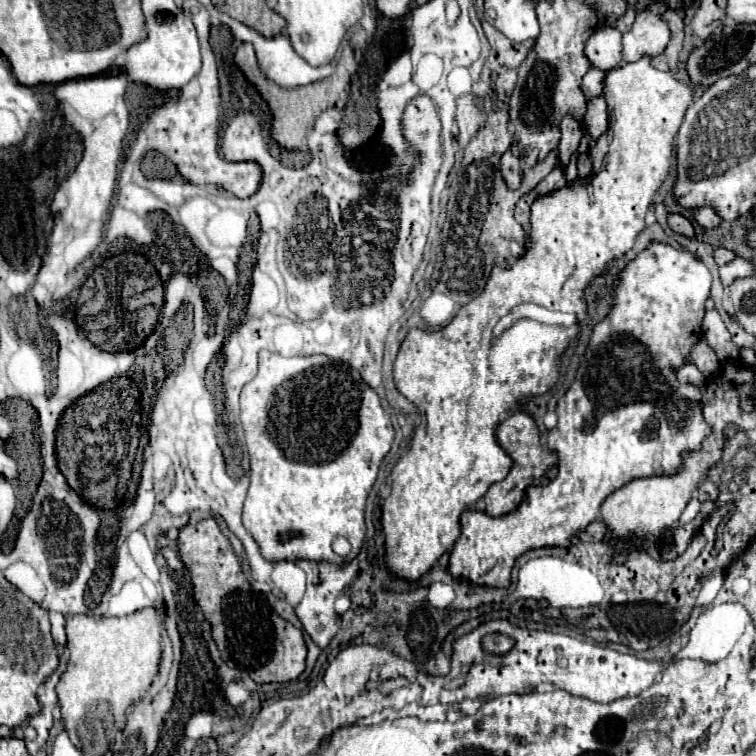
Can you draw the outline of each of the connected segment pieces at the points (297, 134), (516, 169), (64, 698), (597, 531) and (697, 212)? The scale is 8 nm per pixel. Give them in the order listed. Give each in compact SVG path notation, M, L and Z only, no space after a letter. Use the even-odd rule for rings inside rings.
M244 43L236 49L236 55L234 55L234 61L236 65L244 71L244 75L250 79L250 83L256 85L256 89L260 91L260 95L264 97L264 101L268 103L270 111L272 111L272 137L286 149L304 149L306 145L306 135L310 131L310 127L314 125L314 119L328 107L332 107L336 101L338 101L338 95L342 93L342 89L348 85L350 81L350 75L356 71L356 61L352 59L352 53L350 49L344 51L344 57L340 59L336 71L326 77L326 79L320 79L316 83L310 83L310 85L304 85L304 87L296 87L296 89L284 89L280 85L276 85L274 81L270 81L260 65L258 65L258 59L256 59L256 53L254 53L254 47L250 43Z
M506 151L502 155L500 173L502 173L504 181L506 181L506 187L516 191L520 187L520 179L522 179L522 175L520 175L520 157L514 155L512 151Z
M152 607L134 611L126 617L66 617L66 647L70 651L70 661L66 673L62 673L56 685L56 693L64 727L68 729L74 745L76 733L82 733L80 737L84 743L94 741L94 737L106 737L109 749L115 738L112 734L120 731L126 721L126 709L142 697L144 689L150 687L154 675L158 673L160 633L162 623ZM78 717L84 721L84 727L80 729Z
M595 521L591 523L585 530L587 534L592 536L596 542L602 541L607 535L608 530L603 521Z
M700 207L700 209L694 209L694 219L700 227L704 229L714 229L720 225L720 217L710 209L710 207Z

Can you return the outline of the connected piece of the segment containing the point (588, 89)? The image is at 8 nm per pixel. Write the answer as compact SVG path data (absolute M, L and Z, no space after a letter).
M590 69L584 79L582 79L582 91L588 99L594 99L598 95L602 95L602 79L604 73L602 71L596 71L596 69Z

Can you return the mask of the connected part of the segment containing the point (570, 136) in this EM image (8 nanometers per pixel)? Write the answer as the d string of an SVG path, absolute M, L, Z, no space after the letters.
M566 115L562 119L560 131L562 131L562 137L560 137L560 143L558 143L558 165L566 167L568 161L570 161L570 157L572 157L572 153L580 145L580 139L584 135L584 129L570 115Z

